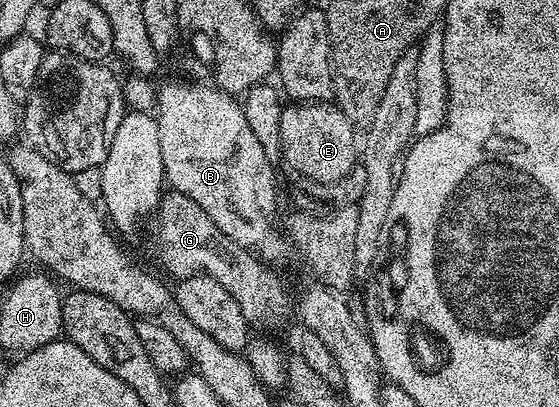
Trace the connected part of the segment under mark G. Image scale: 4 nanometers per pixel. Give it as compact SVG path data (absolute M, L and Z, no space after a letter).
M165 191L156 207L156 233L152 236L152 252L156 260L175 278L204 273L218 282L238 302L245 321L253 329L280 328L294 316L294 300L284 293L284 284L271 272L259 256L253 256L238 242L226 238L204 210L186 194Z

